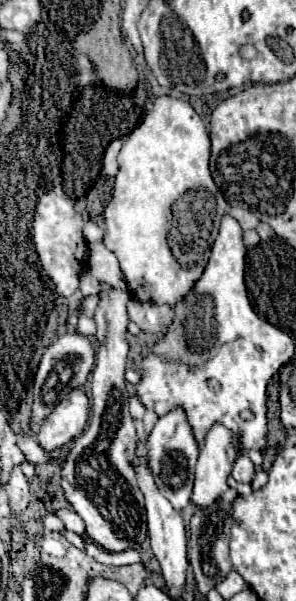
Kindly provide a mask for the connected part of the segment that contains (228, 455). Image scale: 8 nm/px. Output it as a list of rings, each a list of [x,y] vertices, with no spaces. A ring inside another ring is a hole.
[[[215,422],[201,446],[201,454],[195,470],[195,488],[193,488],[193,504],[209,506],[213,504],[229,486],[227,476],[229,468],[233,468],[233,460],[239,454],[239,436]]]

